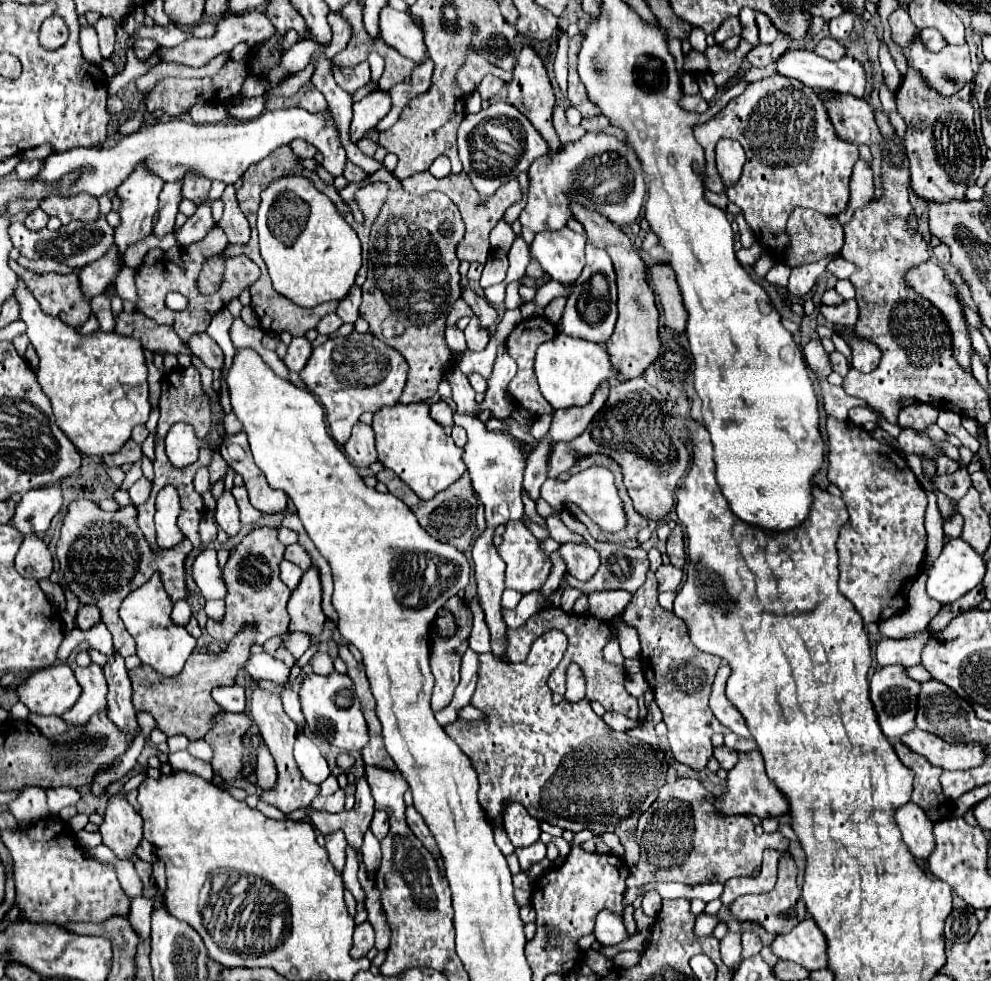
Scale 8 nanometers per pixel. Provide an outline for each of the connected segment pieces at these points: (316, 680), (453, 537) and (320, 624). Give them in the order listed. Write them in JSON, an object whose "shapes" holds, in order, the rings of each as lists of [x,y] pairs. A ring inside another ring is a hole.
{"shapes":[[[[332,672],[328,676],[306,674],[299,697],[304,718],[308,722],[308,730],[314,736],[326,740],[328,744],[332,744],[344,752],[358,752],[368,744],[366,720],[360,712],[360,702],[356,698],[352,680],[346,674],[338,674],[338,672]]],[[[382,470],[376,474],[378,482],[388,486],[388,492],[398,496],[406,506],[410,506],[410,510],[416,514],[420,526],[434,536],[440,542],[448,542],[452,546],[456,546],[460,552],[466,552],[472,546],[472,538],[476,532],[476,508],[478,508],[478,500],[476,494],[472,490],[470,478],[468,474],[464,474],[462,478],[458,478],[458,482],[450,484],[446,490],[442,490],[440,494],[436,494],[432,500],[422,500],[418,498],[392,470]]],[[[310,568],[308,572],[304,572],[298,588],[292,590],[292,596],[288,600],[290,634],[300,632],[310,636],[312,640],[316,640],[322,634],[326,616],[320,608],[320,600],[322,600],[322,586],[318,580],[318,570]]]]}

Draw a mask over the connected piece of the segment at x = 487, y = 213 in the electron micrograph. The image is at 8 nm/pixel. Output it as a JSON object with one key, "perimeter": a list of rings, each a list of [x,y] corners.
{"perimeter":[[[428,170],[426,172],[418,172],[406,180],[402,180],[404,188],[412,194],[424,194],[424,192],[430,192],[430,190],[440,190],[444,192],[460,210],[462,214],[462,220],[466,224],[466,236],[464,236],[464,242],[458,242],[456,246],[456,254],[460,260],[468,260],[468,262],[480,262],[480,264],[486,264],[488,256],[490,256],[490,242],[488,242],[488,234],[490,230],[500,222],[502,214],[506,212],[506,208],[514,202],[518,202],[518,198],[522,198],[522,190],[520,190],[520,184],[516,178],[512,178],[510,182],[502,184],[494,196],[490,196],[486,202],[478,202],[478,192],[474,190],[474,184],[470,182],[470,178],[460,172],[460,174],[448,174],[444,178],[436,178],[432,176]]]}

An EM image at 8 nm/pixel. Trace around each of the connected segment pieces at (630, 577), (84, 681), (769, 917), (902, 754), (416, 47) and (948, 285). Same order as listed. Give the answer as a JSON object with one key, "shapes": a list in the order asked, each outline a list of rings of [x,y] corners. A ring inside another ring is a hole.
{"shapes":[[[[566,510],[561,512],[560,519],[569,530],[582,535],[585,540],[588,540],[588,546],[592,546],[600,554],[600,568],[598,568],[598,572],[588,582],[578,582],[576,578],[568,576],[568,584],[572,588],[582,590],[584,594],[604,592],[604,590],[636,592],[644,584],[646,572],[648,572],[648,558],[646,558],[646,552],[642,548],[626,548],[626,546],[620,546],[620,544],[602,544],[602,542],[596,542],[589,534],[586,526]]],[[[90,664],[86,668],[76,668],[76,680],[82,686],[82,696],[62,718],[68,724],[84,724],[88,718],[100,710],[106,710],[106,680],[102,666]]],[[[788,854],[780,858],[778,882],[776,882],[776,888],[772,892],[762,894],[762,896],[742,896],[742,898],[738,898],[730,906],[730,914],[738,922],[746,922],[746,920],[756,922],[770,934],[782,934],[782,932],[790,932],[792,928],[796,928],[798,922],[802,922],[806,918],[806,906],[804,906],[804,902],[800,898],[800,888],[796,886],[794,858],[788,856]]],[[[900,740],[894,742],[894,750],[902,764],[910,768],[916,778],[914,778],[914,792],[912,792],[912,802],[918,804],[932,822],[944,820],[952,812],[952,800],[944,796],[942,786],[940,786],[940,774],[942,768],[930,766],[926,758],[914,754],[908,746],[902,746]]],[[[384,6],[378,26],[380,26],[380,38],[388,46],[396,48],[402,56],[414,60],[416,64],[422,64],[428,58],[424,34],[406,12],[398,12],[392,10],[390,6]]],[[[930,260],[920,264],[918,268],[912,268],[906,274],[906,280],[912,290],[916,290],[922,298],[930,300],[942,312],[952,332],[954,358],[964,370],[970,370],[972,344],[962,314],[962,300],[958,298],[954,284],[944,276],[944,270]]]]}

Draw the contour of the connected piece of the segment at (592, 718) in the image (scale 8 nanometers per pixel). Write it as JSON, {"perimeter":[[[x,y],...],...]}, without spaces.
{"perimeter":[[[550,630],[532,644],[532,650],[522,664],[504,662],[494,654],[480,654],[478,684],[470,704],[478,708],[484,718],[472,722],[456,720],[450,726],[444,726],[444,732],[472,760],[480,782],[480,804],[490,824],[502,828],[504,806],[508,806],[510,802],[518,802],[536,820],[560,826],[562,830],[580,832],[588,828],[594,834],[614,832],[626,848],[624,860],[628,862],[628,866],[634,866],[640,858],[640,850],[634,842],[632,830],[640,814],[646,812],[656,800],[658,788],[664,786],[668,764],[664,762],[662,750],[654,750],[652,746],[630,738],[626,732],[616,732],[608,728],[606,722],[594,714],[590,702],[552,702],[546,680],[562,660],[566,646],[566,636],[560,630]]]}

